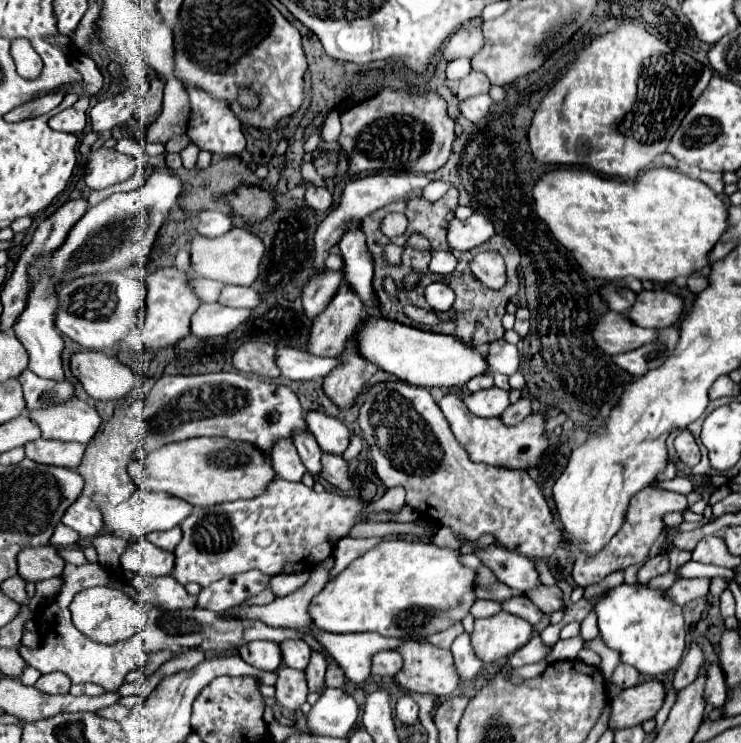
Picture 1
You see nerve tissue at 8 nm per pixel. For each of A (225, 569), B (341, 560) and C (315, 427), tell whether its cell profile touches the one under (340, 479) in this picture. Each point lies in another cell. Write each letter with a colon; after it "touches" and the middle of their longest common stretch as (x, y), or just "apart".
A: touches (338, 491)
B: apart
C: touches (332, 452)

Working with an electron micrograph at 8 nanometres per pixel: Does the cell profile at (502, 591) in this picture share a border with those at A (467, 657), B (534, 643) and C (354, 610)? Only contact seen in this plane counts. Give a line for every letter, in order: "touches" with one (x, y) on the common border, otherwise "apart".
A: apart
B: apart
C: touches (477, 583)

